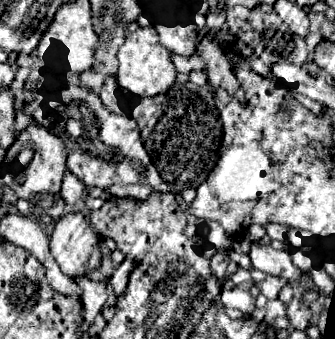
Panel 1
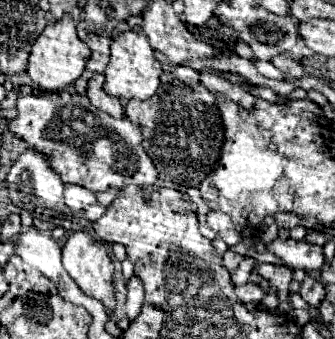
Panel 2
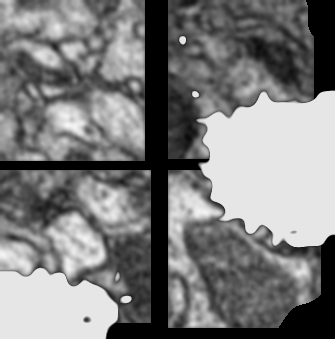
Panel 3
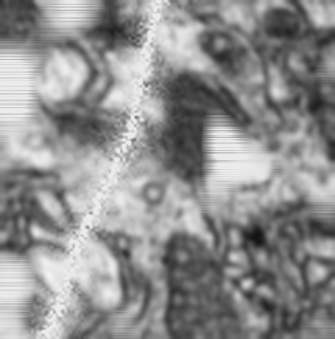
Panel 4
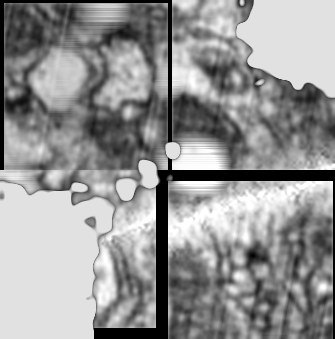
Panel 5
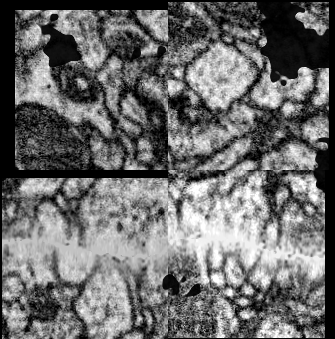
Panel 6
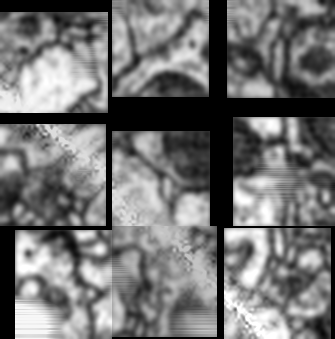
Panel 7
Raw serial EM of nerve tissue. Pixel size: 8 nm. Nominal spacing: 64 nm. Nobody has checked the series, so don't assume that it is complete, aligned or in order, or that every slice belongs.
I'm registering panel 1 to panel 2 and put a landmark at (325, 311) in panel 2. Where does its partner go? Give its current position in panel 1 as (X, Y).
(307, 329)

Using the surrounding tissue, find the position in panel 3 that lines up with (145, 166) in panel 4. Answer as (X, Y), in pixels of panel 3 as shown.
(127, 7)

